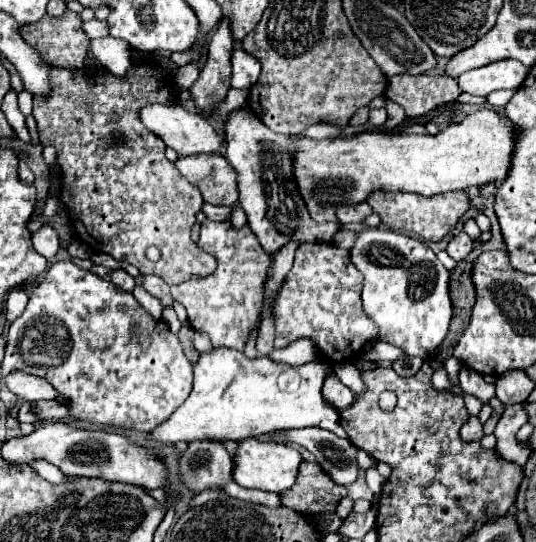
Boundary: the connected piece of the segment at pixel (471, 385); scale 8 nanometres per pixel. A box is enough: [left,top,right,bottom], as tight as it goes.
[459,366,496,404]

